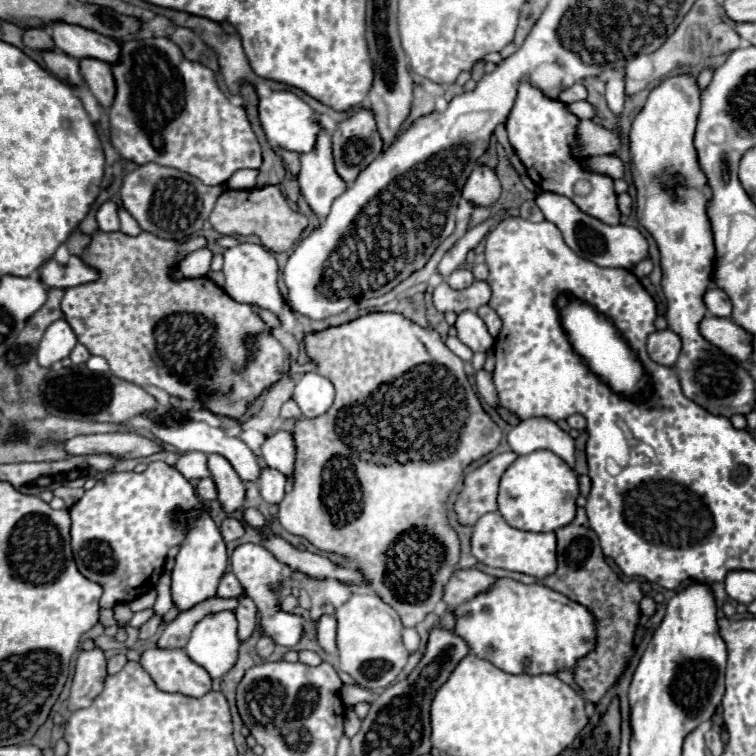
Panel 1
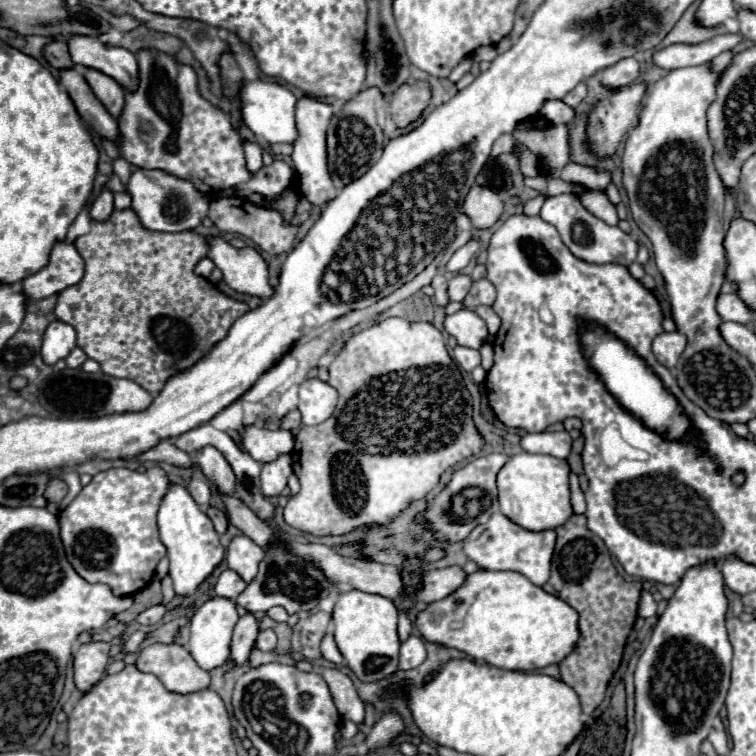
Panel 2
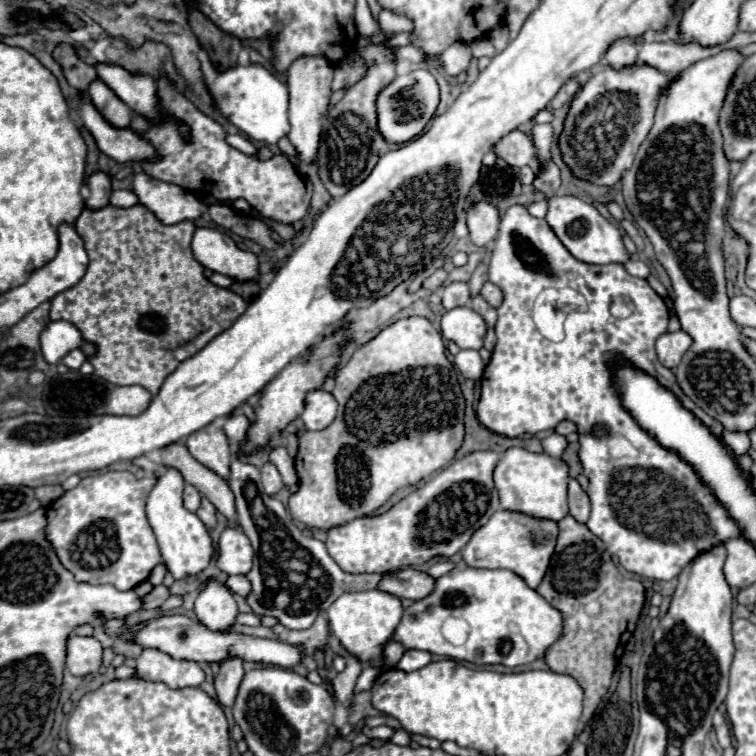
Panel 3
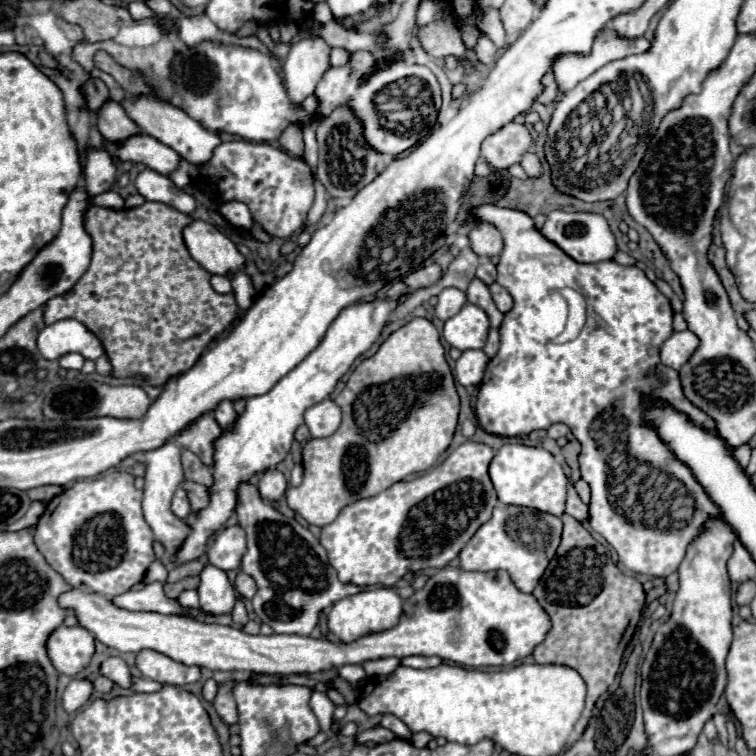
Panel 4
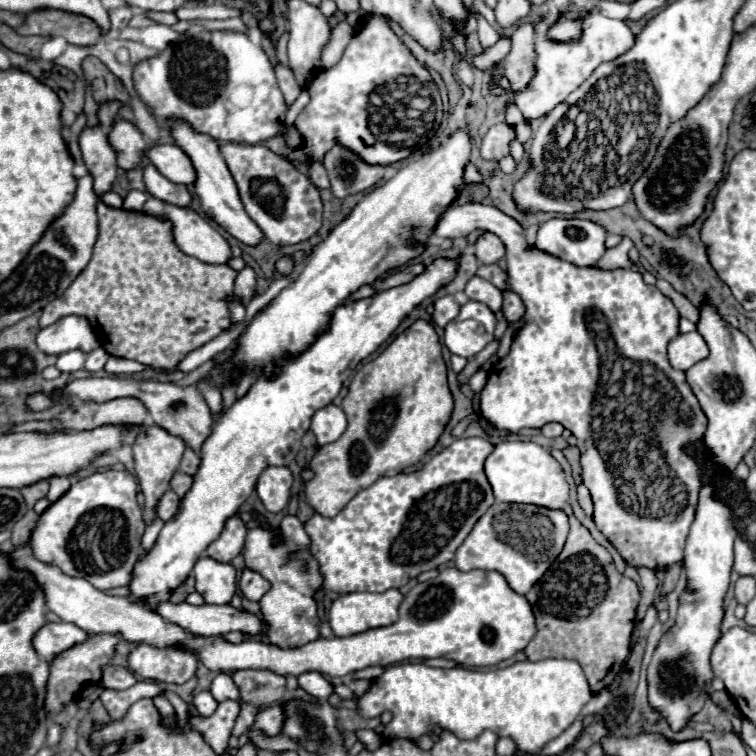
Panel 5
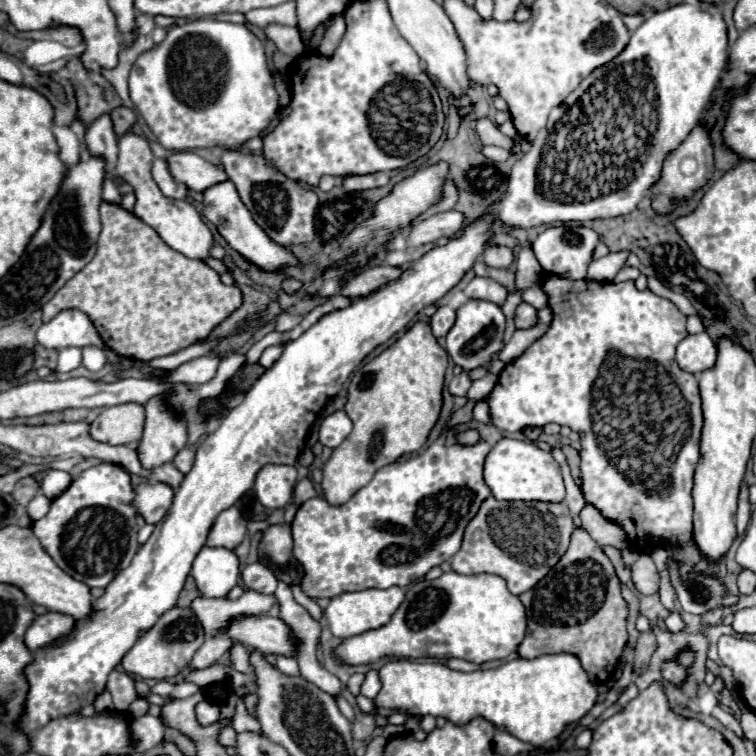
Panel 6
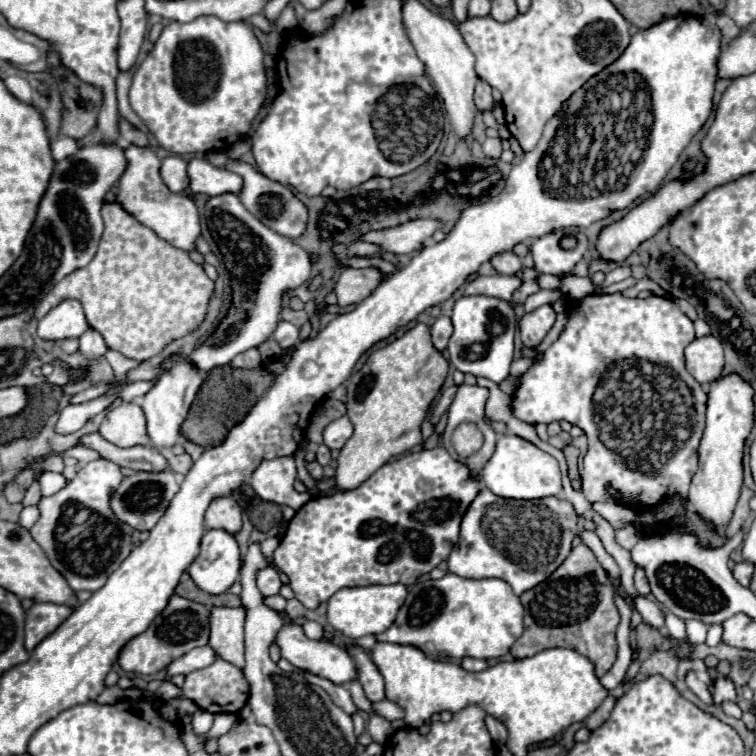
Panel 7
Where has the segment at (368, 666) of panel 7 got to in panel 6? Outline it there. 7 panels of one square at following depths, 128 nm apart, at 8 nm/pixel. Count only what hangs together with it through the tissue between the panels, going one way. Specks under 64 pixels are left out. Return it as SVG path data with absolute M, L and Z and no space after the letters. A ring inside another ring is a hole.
M370 670L370 672L366 674L366 680L364 680L362 688L360 688L360 694L374 699L376 694L378 694L378 690L380 690L380 678L378 678L378 672L376 672L376 670Z

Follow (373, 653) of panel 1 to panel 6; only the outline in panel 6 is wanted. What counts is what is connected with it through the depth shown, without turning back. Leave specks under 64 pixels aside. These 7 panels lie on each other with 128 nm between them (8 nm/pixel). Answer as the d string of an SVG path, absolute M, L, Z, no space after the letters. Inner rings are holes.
M392 586L388 590L360 590L360 592L344 592L336 598L330 600L328 608L324 610L326 618L328 618L328 628L334 636L338 638L350 638L356 634L362 634L366 630L374 630L384 626L394 612L398 610L398 606L404 600L404 590L398 586Z

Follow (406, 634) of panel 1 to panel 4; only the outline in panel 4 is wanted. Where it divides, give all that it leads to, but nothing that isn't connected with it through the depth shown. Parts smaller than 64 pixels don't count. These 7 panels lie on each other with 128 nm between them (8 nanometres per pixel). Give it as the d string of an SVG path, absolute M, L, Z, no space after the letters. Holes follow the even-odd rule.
M406 656L404 660L402 660L402 664L404 666L410 666L410 668L434 668L434 666L438 666L442 660L438 658L438 656L430 656L430 658L426 658L426 656Z

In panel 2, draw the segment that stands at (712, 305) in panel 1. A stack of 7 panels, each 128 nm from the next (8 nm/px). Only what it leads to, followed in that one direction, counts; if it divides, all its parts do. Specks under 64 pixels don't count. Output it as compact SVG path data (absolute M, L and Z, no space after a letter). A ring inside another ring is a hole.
M718 294L716 310L722 320L732 320L738 324L750 324L754 320L754 312L736 294Z

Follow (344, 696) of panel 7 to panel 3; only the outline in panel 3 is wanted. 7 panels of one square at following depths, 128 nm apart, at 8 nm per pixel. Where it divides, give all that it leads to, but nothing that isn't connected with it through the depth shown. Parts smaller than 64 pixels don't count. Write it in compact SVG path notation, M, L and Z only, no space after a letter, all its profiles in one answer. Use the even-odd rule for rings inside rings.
M232 458L230 462L230 478L228 478L228 486L236 496L236 510L238 510L238 524L242 528L242 532L250 538L252 546L254 546L254 568L248 574L248 580L252 584L250 594L246 596L248 606L252 608L252 612L256 616L276 616L280 620L280 624L284 624L290 630L304 630L310 628L316 620L316 616L326 610L338 596L342 596L344 592L358 592L358 590L372 590L378 586L380 576L378 574L348 574L344 572L328 554L324 542L316 540L316 538L308 538L304 536L292 522L290 514L286 512L286 508L282 506L282 502L278 502L276 498L268 496L262 490L262 480L260 480L260 470L240 458Z

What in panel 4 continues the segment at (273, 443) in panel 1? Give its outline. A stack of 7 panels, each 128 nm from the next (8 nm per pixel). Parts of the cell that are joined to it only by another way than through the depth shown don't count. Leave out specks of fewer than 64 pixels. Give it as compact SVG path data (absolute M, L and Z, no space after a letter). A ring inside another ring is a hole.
M224 400L224 402L220 402L220 406L212 412L214 414L214 418L216 418L216 422L222 426L222 428L228 428L228 424L232 424L232 420L236 420L236 412L234 412L234 408L232 408L232 402L230 400Z

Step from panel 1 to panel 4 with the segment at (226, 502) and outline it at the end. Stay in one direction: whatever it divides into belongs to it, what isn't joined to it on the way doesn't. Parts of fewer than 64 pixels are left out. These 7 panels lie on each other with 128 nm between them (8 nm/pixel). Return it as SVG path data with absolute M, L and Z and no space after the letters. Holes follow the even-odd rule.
M204 414L192 426L188 426L180 434L176 434L174 442L180 444L182 448L194 452L208 468L212 468L214 442L216 442L216 436L220 436L220 432L222 432L222 428L216 424L214 416Z

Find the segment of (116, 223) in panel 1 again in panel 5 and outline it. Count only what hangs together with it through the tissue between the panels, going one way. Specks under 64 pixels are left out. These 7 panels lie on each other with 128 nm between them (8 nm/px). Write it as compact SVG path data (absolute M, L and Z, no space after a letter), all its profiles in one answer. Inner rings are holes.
M100 126L86 128L82 132L80 150L88 174L94 178L94 192L102 196L112 188L112 182L116 180L116 152L108 144L108 138Z

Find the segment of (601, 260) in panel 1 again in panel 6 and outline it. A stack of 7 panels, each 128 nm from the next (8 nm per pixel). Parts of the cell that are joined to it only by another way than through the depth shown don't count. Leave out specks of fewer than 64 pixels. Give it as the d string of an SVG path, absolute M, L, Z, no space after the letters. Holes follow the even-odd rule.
M562 224L562 226L550 226L542 234L538 234L538 238L532 242L532 250L544 272L582 280L586 278L586 268L592 262L596 244L598 244L598 234L592 228L576 226L576 224Z

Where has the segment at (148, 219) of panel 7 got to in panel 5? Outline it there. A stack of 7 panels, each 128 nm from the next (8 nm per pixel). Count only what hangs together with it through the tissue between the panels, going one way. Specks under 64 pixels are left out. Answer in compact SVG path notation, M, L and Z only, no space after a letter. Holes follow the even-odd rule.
M116 118L112 124L112 130L108 132L108 142L116 150L120 168L130 170L140 164L140 158L146 148L146 140L132 122ZM150 196L146 200L146 204L144 204L144 212L152 214L152 216L158 216L158 218L164 218L164 220L170 220L174 224L174 240L176 240L178 248L182 252L186 252L188 256L194 256L194 258L198 258L200 262L206 262L206 264L228 264L228 260L232 256L230 244L202 216L198 216L194 210L164 204L162 200L156 200L156 198Z

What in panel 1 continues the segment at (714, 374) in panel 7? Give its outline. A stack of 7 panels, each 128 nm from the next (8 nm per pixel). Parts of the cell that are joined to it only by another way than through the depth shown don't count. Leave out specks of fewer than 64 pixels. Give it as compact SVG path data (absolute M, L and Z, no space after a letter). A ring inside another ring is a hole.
M656 330L646 340L646 350L650 358L662 366L674 366L680 348L682 348L680 336L676 336L672 330Z

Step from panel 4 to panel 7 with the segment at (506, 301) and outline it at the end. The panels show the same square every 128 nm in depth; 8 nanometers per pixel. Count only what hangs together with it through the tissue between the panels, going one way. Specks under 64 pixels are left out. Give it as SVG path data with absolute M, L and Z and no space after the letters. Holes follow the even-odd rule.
M540 306L532 312L526 312L520 318L520 338L526 346L536 346L542 342L542 338L546 336L546 332L552 328L554 324L554 310L552 306Z

